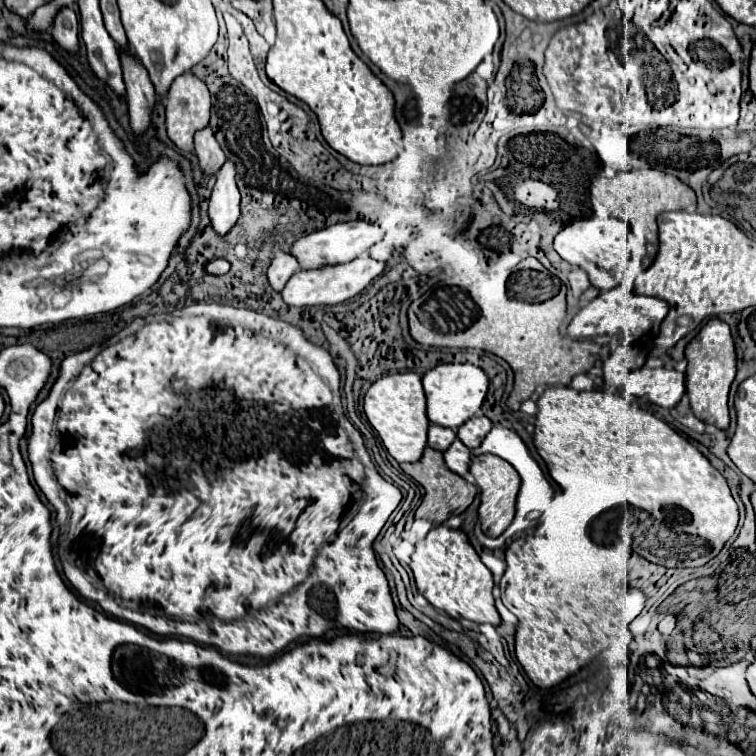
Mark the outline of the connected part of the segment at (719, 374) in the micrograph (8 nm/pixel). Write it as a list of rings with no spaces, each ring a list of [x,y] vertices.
[[[710,319],[686,345],[686,361],[686,395],[694,415],[704,423],[716,425],[718,429],[728,429],[728,391],[736,375],[736,351],[730,327],[720,319]]]

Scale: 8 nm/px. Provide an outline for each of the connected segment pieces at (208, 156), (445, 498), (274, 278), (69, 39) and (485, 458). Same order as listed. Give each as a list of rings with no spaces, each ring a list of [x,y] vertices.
[[[210,127],[198,131],[198,135],[194,137],[194,143],[196,143],[196,157],[198,157],[200,171],[204,175],[216,175],[224,165],[226,157],[218,147],[218,141],[214,139],[214,133],[210,131]]]
[[[426,447],[424,449],[424,455],[420,457],[420,461],[416,463],[400,463],[402,471],[408,473],[414,481],[418,481],[422,487],[424,487],[424,499],[420,503],[420,507],[416,509],[416,517],[418,519],[430,519],[434,525],[440,525],[444,523],[450,515],[460,515],[462,511],[468,509],[468,505],[474,501],[474,495],[476,495],[476,487],[472,483],[468,483],[466,479],[462,479],[460,475],[452,473],[444,459],[442,459],[442,453],[432,449],[432,447]]]
[[[278,251],[268,267],[268,283],[274,291],[282,291],[286,281],[298,271],[298,263],[294,263],[292,255],[286,255],[286,251]]]
[[[62,9],[56,15],[54,27],[52,27],[52,37],[70,55],[78,53],[78,47],[80,47],[80,41],[78,41],[78,19],[76,19],[76,13],[72,9]]]
[[[474,455],[470,463],[470,473],[476,479],[476,485],[480,487],[480,509],[478,517],[482,523],[482,531],[488,537],[498,537],[506,531],[506,527],[512,523],[516,513],[516,495],[520,489],[520,475],[514,471],[510,463],[506,463],[500,457],[494,455]]]

